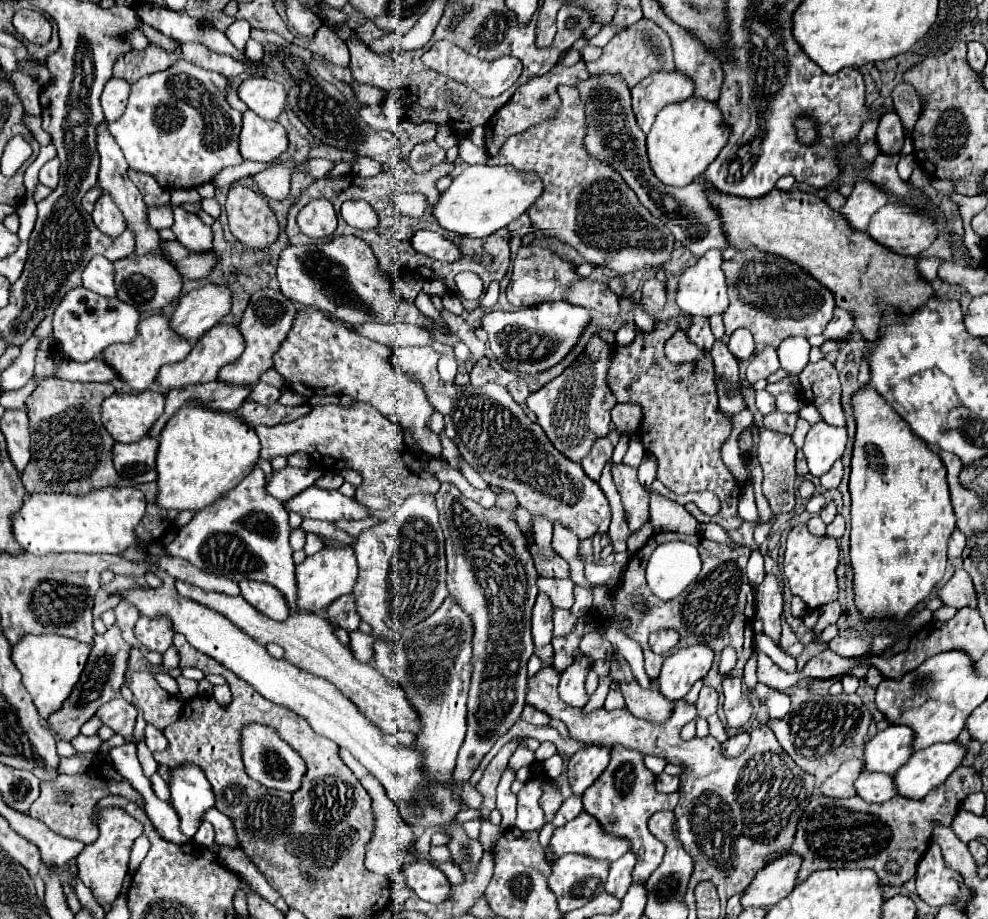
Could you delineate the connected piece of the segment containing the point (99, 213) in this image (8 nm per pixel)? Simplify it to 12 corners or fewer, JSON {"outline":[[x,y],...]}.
{"outline":[[102,191],[92,219],[98,229],[118,237],[126,229],[122,211]]}

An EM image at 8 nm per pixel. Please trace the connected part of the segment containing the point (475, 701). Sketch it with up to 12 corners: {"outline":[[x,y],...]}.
{"outline":[[436,505],[474,625],[468,781],[520,719],[538,571],[506,511]]}

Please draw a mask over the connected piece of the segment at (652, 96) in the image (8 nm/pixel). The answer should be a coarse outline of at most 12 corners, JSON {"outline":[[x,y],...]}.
{"outline":[[658,71],[632,89],[632,107],[644,133],[668,103],[694,95],[688,77]]}

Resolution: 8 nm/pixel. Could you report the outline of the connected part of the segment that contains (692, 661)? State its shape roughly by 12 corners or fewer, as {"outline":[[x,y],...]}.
{"outline":[[708,645],[670,653],[658,675],[660,693],[682,699],[714,663]]}

